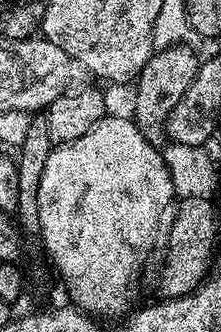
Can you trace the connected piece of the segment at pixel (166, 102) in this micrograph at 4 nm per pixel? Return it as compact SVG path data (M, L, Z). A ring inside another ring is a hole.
M179 44L157 49L145 62L144 68L141 69L135 81L136 96L132 120L137 123L142 135L153 146L161 147L167 141L167 114L176 106L177 101L188 90L192 80L200 72L200 58L197 58L189 46L188 44Z

